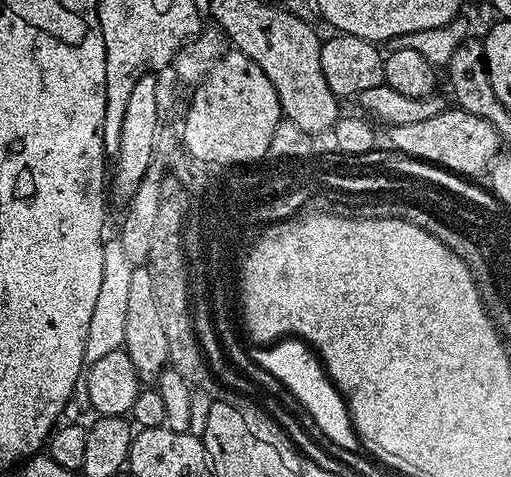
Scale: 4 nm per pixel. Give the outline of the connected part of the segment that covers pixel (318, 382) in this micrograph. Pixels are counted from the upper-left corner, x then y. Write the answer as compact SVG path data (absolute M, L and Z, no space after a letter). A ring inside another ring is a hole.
M287 337L268 345L256 346L251 357L255 364L283 383L307 411L328 444L333 443L345 451L360 450L360 439L353 427L345 399L326 374L320 356L308 344L295 337Z

